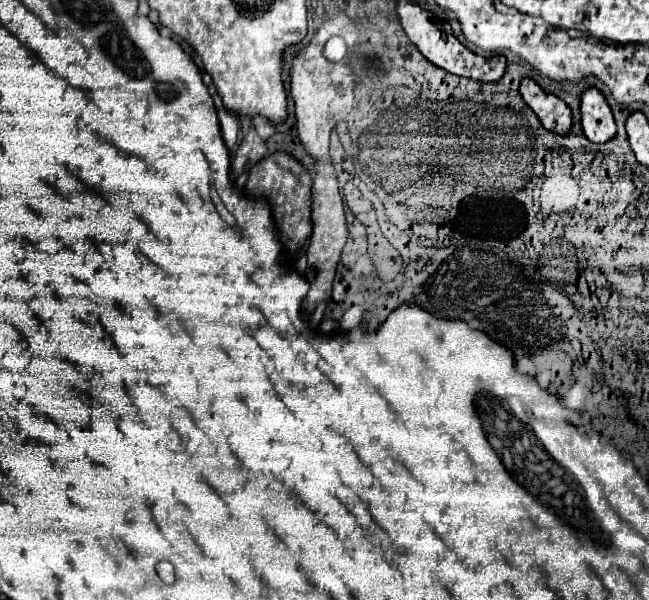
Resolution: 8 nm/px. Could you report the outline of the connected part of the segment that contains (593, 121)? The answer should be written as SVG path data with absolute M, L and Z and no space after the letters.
M596 87L584 89L580 97L580 115L584 135L592 143L606 143L616 133L616 123L604 95Z

